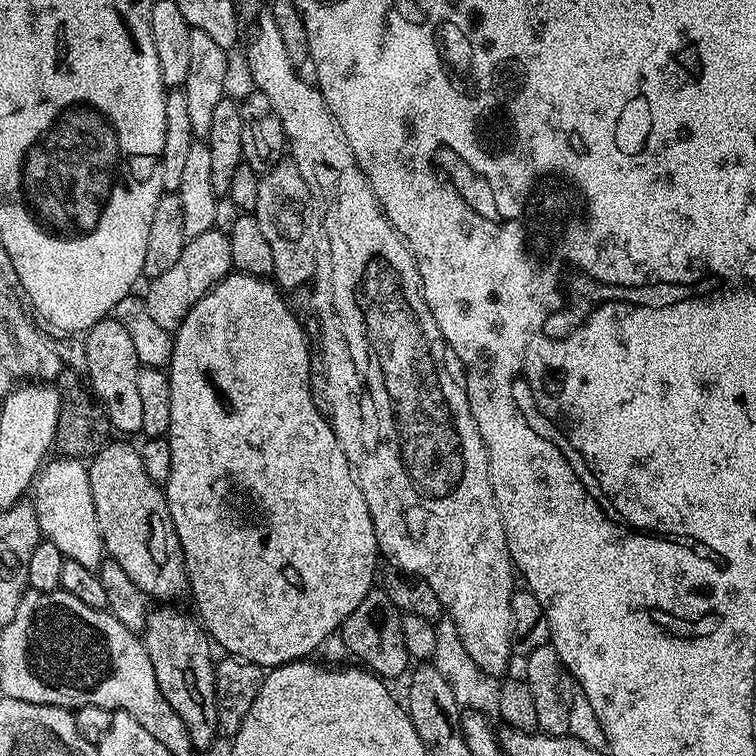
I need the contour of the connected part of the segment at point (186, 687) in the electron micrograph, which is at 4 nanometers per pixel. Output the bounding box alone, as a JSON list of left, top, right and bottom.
[142,606,218,750]

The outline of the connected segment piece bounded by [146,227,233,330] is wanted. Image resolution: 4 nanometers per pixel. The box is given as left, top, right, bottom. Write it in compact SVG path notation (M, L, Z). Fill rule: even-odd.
M211 228L206 230L206 234L198 234L191 237L185 244L178 262L174 262L171 270L166 270L166 274L158 274L151 277L146 295L146 303L150 310L150 315L154 317L154 322L158 326L169 330L175 330L190 314L194 305L214 287L218 281L224 279L233 271L232 259L230 258L230 238L228 233L220 232Z

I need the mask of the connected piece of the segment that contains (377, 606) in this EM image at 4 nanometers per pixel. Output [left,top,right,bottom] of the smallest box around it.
[338,590,410,682]

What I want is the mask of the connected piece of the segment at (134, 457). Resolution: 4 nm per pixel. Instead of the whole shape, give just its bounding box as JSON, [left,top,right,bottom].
[87,444,188,602]

